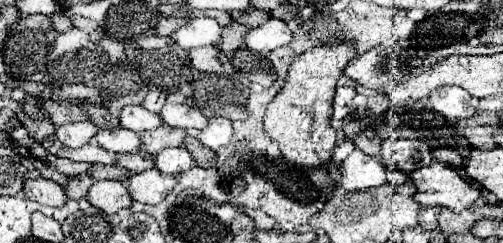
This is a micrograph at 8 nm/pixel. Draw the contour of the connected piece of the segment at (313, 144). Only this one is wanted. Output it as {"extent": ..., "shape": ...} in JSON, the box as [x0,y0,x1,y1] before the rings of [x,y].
{"extent":[265,40,355,168],"shape":[[[345,40],[331,46],[311,48],[291,62],[283,88],[269,102],[265,112],[265,132],[279,144],[279,150],[289,164],[315,168],[331,160],[337,140],[337,132],[331,126],[333,94],[343,68],[355,54],[355,42]]]}

